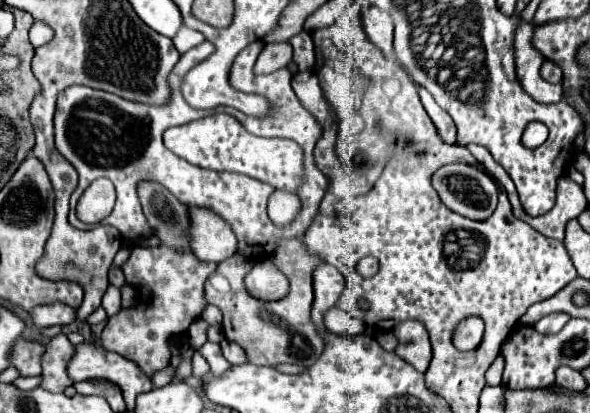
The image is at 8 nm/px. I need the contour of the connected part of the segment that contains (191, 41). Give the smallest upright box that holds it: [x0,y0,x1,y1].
[173,27,205,53]

